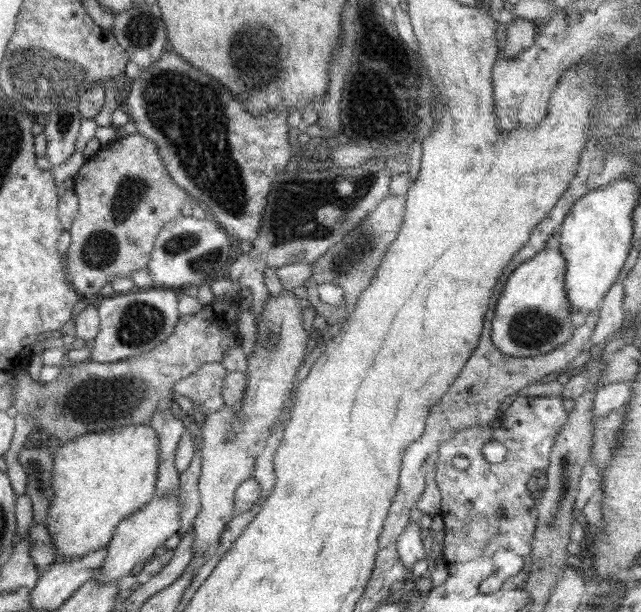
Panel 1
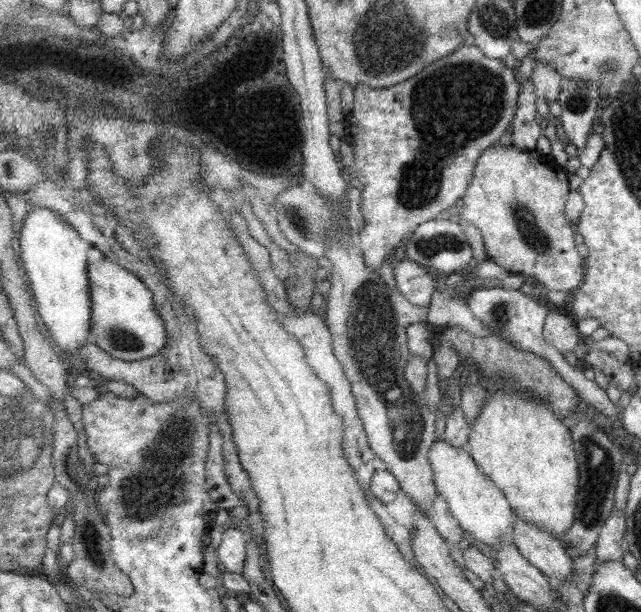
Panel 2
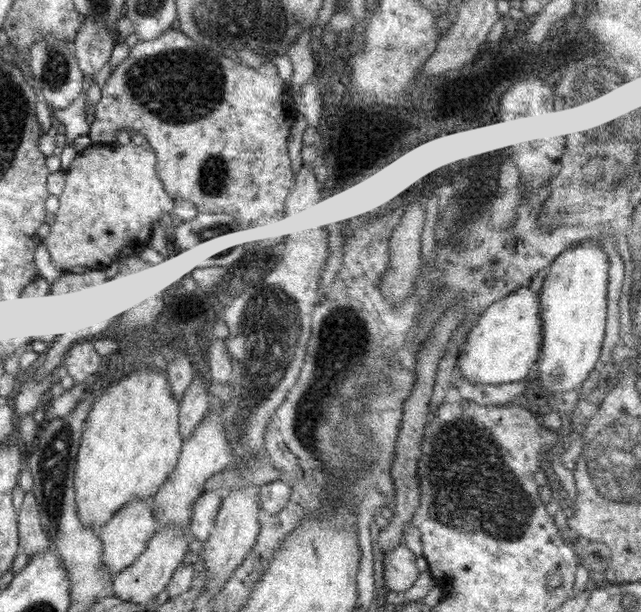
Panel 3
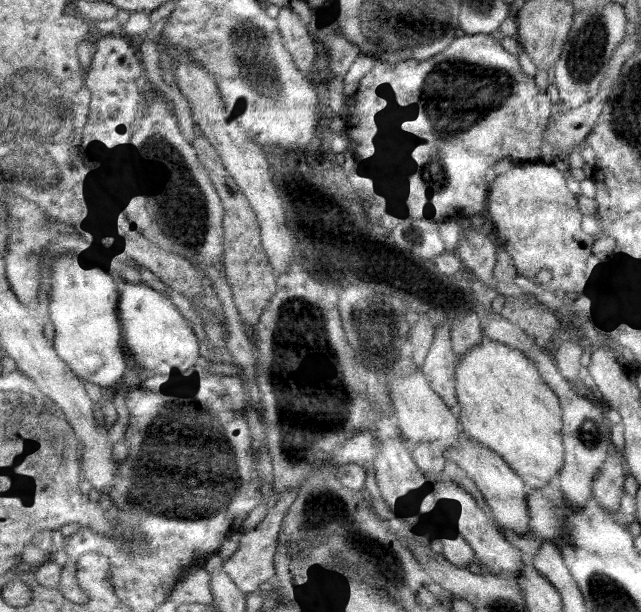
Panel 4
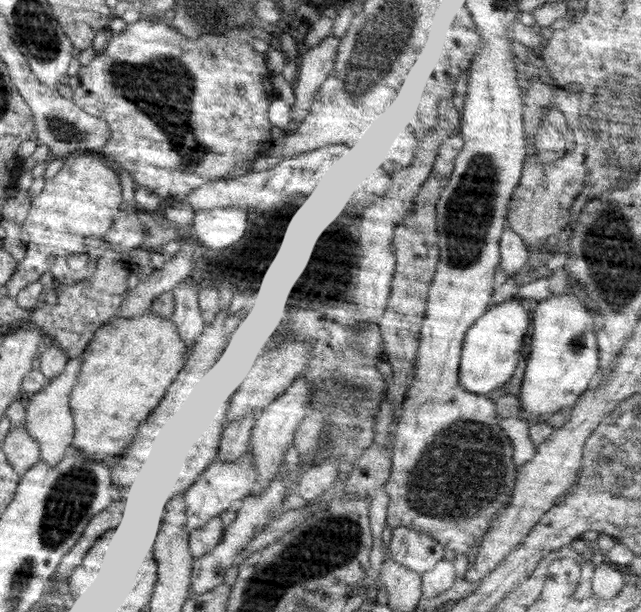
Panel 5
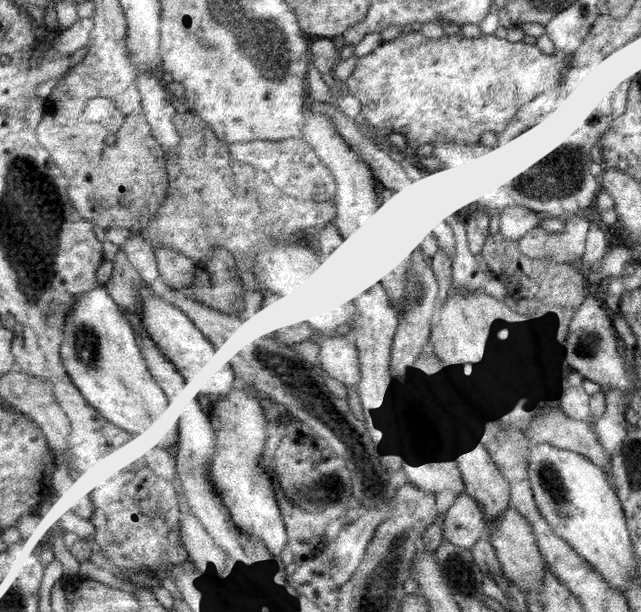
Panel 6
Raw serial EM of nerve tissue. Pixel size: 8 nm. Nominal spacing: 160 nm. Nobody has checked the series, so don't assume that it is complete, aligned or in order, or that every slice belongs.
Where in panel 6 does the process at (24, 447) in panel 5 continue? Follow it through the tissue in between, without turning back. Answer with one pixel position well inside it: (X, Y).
(609, 430)

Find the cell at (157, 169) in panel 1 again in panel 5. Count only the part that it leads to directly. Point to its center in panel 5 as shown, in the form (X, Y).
(81, 203)

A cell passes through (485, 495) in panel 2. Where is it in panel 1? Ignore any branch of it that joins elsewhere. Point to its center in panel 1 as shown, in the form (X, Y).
(137, 539)

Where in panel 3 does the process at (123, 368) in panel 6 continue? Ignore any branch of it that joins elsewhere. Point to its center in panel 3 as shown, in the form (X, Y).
(572, 303)

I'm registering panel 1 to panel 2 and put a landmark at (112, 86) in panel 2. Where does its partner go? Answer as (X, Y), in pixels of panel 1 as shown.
(528, 86)

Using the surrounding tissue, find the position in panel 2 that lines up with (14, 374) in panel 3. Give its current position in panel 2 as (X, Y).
(630, 360)

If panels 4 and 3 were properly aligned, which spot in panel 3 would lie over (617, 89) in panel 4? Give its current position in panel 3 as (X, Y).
(20, 80)

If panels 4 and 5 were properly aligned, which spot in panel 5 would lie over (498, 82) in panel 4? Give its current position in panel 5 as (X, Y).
(127, 73)

